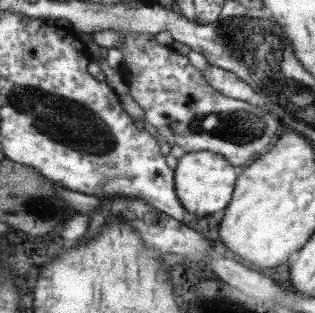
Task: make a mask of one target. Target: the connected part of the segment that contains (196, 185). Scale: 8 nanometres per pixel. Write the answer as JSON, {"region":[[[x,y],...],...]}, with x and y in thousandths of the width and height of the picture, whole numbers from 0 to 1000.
{"region":[[[641,479],[641,486],[603,486],[565,508],[562,534],[562,623],[578,645],[578,658],[610,684],[625,684],[629,696],[648,696],[698,677],[727,658],[724,645],[740,639],[737,607],[752,588],[756,550],[743,524],[724,518],[705,492]]]}

